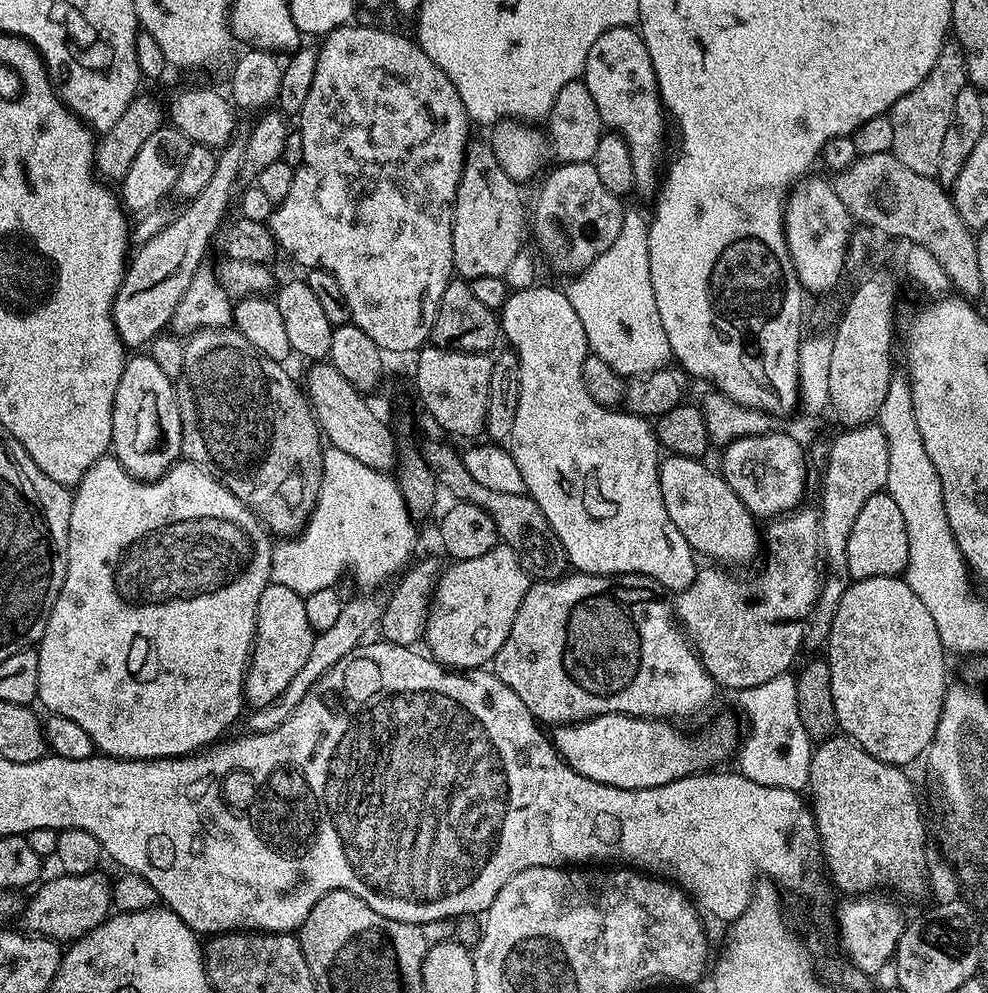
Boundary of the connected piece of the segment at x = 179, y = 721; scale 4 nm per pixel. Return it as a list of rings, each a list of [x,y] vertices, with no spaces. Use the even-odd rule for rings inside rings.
[[[115,455],[103,456],[75,485],[72,492],[72,505],[70,506],[70,534],[68,535],[68,569],[66,578],[62,582],[62,590],[54,602],[54,610],[50,610],[50,618],[46,622],[46,630],[42,634],[39,645],[36,648],[38,654],[38,694],[36,695],[41,709],[49,708],[47,711],[54,716],[70,718],[90,734],[94,742],[96,752],[105,756],[115,756],[117,760],[164,760],[168,756],[191,756],[209,746],[215,745],[225,735],[224,731],[240,716],[240,711],[246,708],[244,698],[244,678],[248,674],[248,661],[252,658],[252,644],[256,640],[256,615],[258,614],[258,598],[262,598],[262,590],[272,578],[272,550],[274,547],[273,537],[267,527],[262,523],[259,516],[252,513],[247,504],[240,501],[238,497],[221,480],[216,480],[202,466],[191,464],[189,460],[181,459],[172,465],[167,472],[163,472],[156,480],[139,480],[132,476],[122,466],[122,462],[116,460]]]

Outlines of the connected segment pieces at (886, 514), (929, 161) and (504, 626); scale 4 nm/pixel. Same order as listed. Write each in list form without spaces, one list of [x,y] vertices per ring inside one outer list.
[[[887,491],[874,494],[874,498],[866,498],[866,506],[862,506],[858,518],[854,521],[854,530],[850,530],[850,542],[846,546],[848,555],[848,575],[852,580],[865,580],[866,578],[882,578],[883,576],[900,576],[908,567],[908,535],[906,534],[906,518],[902,518],[898,505],[894,503],[894,498],[888,496]]]
[[[948,42],[938,54],[938,62],[934,62],[926,79],[918,82],[918,86],[914,86],[910,94],[902,94],[902,98],[894,102],[894,106],[890,109],[890,126],[894,128],[894,146],[891,153],[898,158],[898,162],[910,166],[914,174],[938,177],[938,162],[942,159],[942,141],[946,138],[946,129],[950,127],[950,114],[954,114],[954,102],[958,98],[958,90],[962,90],[967,84],[964,55],[960,53],[955,43]]]
[[[503,542],[495,548],[486,550],[479,558],[466,558],[448,565],[441,571],[439,579],[431,594],[430,611],[427,624],[423,630],[423,643],[428,643],[427,651],[432,659],[453,670],[480,670],[487,662],[495,661],[498,650],[502,650],[502,642],[510,634],[510,626],[514,626],[514,618],[518,614],[518,606],[522,606],[522,598],[526,598],[530,577],[522,566],[518,554]]]

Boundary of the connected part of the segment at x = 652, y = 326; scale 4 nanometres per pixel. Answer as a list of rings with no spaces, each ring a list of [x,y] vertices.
[[[625,215],[617,241],[569,280],[572,281],[566,285],[566,291],[570,306],[582,318],[591,355],[602,358],[610,370],[625,378],[669,367],[670,338],[662,330],[658,302],[654,302],[654,286],[650,286],[650,246],[645,217]]]

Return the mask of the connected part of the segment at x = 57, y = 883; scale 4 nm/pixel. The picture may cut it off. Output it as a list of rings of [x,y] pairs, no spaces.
[[[97,870],[77,876],[56,874],[53,880],[45,879],[23,905],[18,916],[21,924],[19,927],[25,933],[44,936],[57,942],[81,940],[87,932],[94,930],[102,921],[108,919],[113,911],[112,886],[109,877],[104,877],[102,873],[103,871]]]

